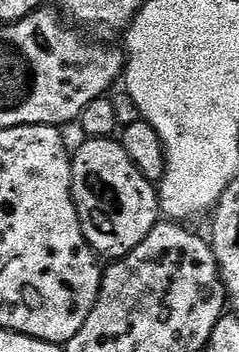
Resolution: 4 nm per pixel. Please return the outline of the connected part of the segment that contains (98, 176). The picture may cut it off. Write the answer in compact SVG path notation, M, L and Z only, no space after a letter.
M91 137L73 150L72 195L86 241L102 259L127 257L160 220L160 202L155 182L148 180L128 159L121 140Z

